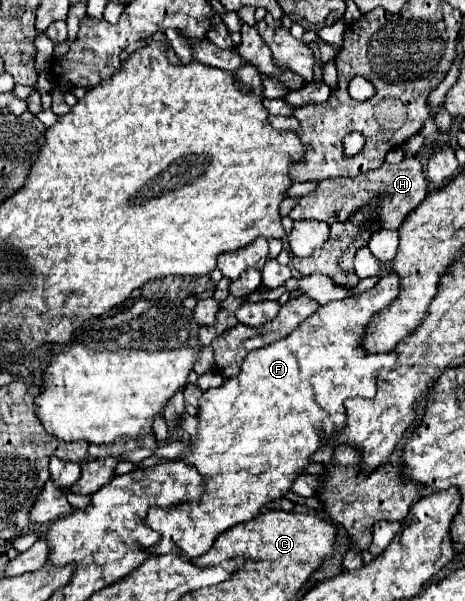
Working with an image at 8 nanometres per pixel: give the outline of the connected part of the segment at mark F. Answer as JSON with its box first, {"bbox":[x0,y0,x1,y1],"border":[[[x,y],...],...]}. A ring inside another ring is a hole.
{"bbox":[146,274,400,560],"border":[[[386,274],[376,282],[376,286],[364,294],[348,296],[344,300],[328,302],[316,310],[308,320],[304,320],[286,338],[248,352],[240,366],[240,374],[224,380],[220,388],[210,388],[198,400],[198,432],[190,436],[190,448],[180,452],[176,460],[194,466],[204,480],[204,494],[200,502],[176,504],[172,508],[150,508],[146,524],[152,526],[162,538],[148,552],[166,554],[180,548],[180,556],[186,560],[198,558],[212,542],[226,530],[240,522],[256,518],[262,508],[276,498],[282,498],[290,490],[294,478],[310,464],[308,458],[322,446],[316,428],[324,428],[328,434],[342,428],[346,422],[344,400],[350,396],[374,398],[376,396],[376,376],[380,370],[388,370],[396,362],[394,352],[368,354],[362,348],[362,336],[370,318],[382,308],[390,306],[400,292],[398,276]]]}

